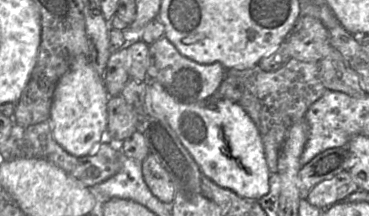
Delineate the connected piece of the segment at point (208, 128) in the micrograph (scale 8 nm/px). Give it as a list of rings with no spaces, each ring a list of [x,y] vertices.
[[[147,79],[145,83],[144,103],[147,116],[162,118],[168,122],[209,179],[246,199],[259,200],[269,192],[271,172],[260,132],[239,103],[224,98],[216,103],[182,103],[170,95],[157,80]]]

